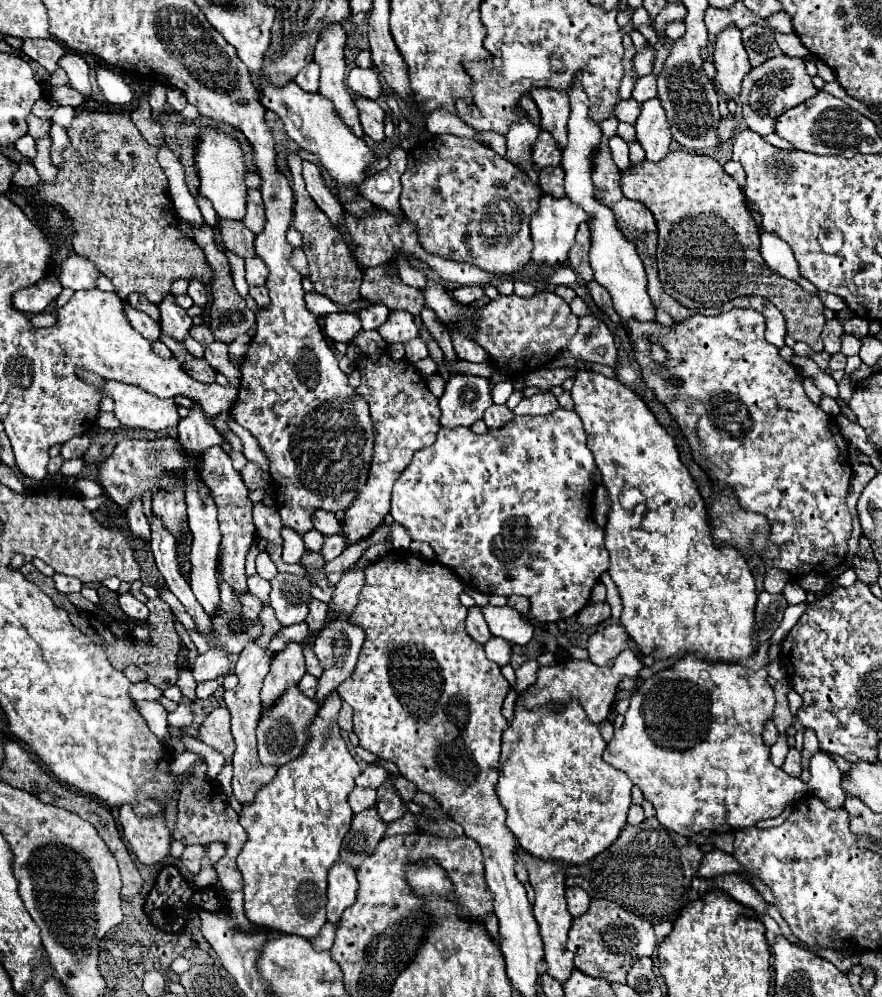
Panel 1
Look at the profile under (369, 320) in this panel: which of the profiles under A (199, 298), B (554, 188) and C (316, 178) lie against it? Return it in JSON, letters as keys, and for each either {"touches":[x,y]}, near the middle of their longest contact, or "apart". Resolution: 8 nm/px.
{"A":"apart","B":"apart","C":"apart"}

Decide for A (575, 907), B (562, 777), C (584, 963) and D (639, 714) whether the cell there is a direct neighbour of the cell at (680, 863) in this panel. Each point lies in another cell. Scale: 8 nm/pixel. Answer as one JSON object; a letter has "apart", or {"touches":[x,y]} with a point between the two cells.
{"A":{"touches":[584,890]},"B":{"touches":[609,846]},"C":{"touches":[624,908]},"D":{"touches":[670,829]}}

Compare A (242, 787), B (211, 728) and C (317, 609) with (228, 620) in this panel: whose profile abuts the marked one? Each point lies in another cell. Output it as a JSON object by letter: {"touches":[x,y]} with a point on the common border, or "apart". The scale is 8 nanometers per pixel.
{"A":{"touches":[246,643]},"B":"apart","C":"apart"}

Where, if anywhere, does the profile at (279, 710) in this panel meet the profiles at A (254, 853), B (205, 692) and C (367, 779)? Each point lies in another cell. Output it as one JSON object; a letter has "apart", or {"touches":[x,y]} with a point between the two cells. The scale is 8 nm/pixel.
{"A":{"touches":[305,742]},"B":"apart","C":"apart"}

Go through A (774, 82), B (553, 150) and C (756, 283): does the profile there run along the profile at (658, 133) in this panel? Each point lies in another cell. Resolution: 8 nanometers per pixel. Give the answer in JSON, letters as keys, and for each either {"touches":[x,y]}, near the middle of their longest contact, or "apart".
{"A":"apart","B":"apart","C":{"touches":[659,160]}}

